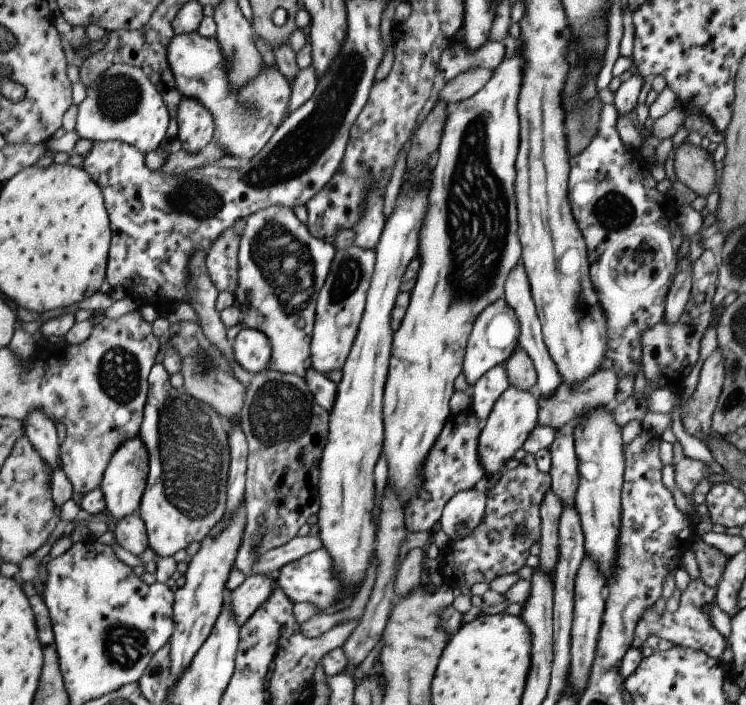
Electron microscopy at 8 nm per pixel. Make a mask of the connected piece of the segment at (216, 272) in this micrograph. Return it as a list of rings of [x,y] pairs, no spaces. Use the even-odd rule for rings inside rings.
[[[244,217],[238,218],[228,226],[206,250],[204,265],[206,273],[217,292],[234,294],[237,284],[237,251],[240,234],[244,229]]]

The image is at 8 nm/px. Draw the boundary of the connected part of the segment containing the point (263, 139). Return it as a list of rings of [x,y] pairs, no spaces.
[[[197,31],[173,35],[166,50],[166,59],[176,89],[183,98],[197,101],[213,119],[213,138],[229,156],[253,158],[269,140],[275,129],[288,116],[288,100],[292,84],[277,67],[261,65],[259,72],[234,91],[226,77],[226,60],[216,38],[203,38]]]

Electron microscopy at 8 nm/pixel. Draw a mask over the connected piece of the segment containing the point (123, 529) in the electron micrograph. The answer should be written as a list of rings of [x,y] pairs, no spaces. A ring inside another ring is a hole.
[[[133,511],[130,515],[120,518],[112,532],[116,543],[123,550],[131,552],[140,558],[141,553],[148,547],[146,530],[141,518]]]

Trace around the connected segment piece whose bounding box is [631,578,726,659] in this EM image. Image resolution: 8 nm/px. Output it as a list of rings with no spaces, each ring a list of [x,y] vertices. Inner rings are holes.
[[[697,578],[695,581],[689,581],[685,591],[680,594],[679,604],[674,612],[665,610],[663,615],[658,616],[651,608],[644,613],[644,616],[635,625],[631,647],[643,647],[645,638],[649,634],[654,634],[657,638],[669,640],[674,645],[698,650],[711,658],[718,659],[721,652],[725,650],[726,639],[713,628],[709,621],[706,608],[707,604],[713,602],[713,600],[713,589],[705,586],[701,579]]]

